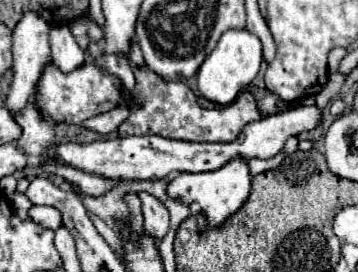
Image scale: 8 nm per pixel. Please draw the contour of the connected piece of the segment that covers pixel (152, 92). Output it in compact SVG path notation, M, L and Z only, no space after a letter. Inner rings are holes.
M135 67L135 89L133 89L133 105L131 115L127 121L123 121L117 129L119 137L129 135L163 135L169 139L185 139L185 141L209 141L209 143L225 143L231 139L237 139L239 131L251 123L259 121L261 113L257 109L257 103L249 91L239 93L239 97L227 105L217 109L203 109L197 103L197 97L185 83L167 83L157 73L153 73L147 67Z

